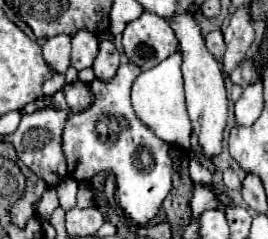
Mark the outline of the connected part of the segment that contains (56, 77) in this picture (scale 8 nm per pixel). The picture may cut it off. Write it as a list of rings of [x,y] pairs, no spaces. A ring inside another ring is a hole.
[[[54,73],[46,83],[44,83],[44,95],[48,97],[48,95],[52,95],[52,93],[56,93],[56,91],[60,91],[62,87],[66,85],[66,79],[64,79],[64,75],[60,75],[60,73]]]

